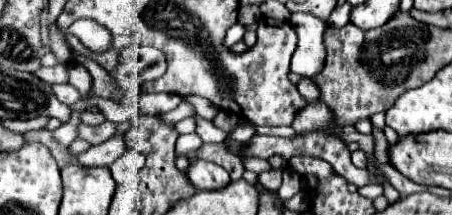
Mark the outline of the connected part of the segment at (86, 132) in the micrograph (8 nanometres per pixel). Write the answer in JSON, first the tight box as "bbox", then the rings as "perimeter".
{"bbox":[79,121,117,145],"perimeter":[[[105,121],[103,125],[97,125],[97,127],[81,123],[81,127],[79,127],[79,137],[85,139],[85,141],[89,141],[89,143],[93,143],[93,145],[97,145],[97,143],[103,143],[103,141],[107,141],[109,137],[113,137],[115,131],[117,131],[117,125],[111,123],[111,121]]]}

